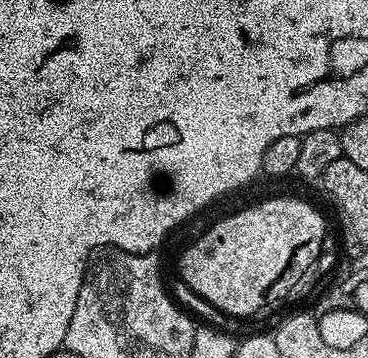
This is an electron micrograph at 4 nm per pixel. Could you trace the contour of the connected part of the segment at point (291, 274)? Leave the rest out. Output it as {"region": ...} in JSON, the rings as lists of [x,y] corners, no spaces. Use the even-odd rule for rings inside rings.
{"region":[[[272,197],[269,201],[260,201],[257,205],[248,205],[245,209],[240,209],[237,213],[232,213],[229,217],[224,217],[221,221],[216,221],[184,254],[180,257],[180,277],[205,301],[208,305],[213,305],[220,313],[229,313],[232,317],[248,317],[251,313],[256,313],[259,309],[265,310],[268,307],[270,295],[280,294],[287,296],[292,288],[296,289],[300,285],[300,278],[306,270],[312,267],[319,257],[320,249],[323,247],[323,239],[326,234],[324,228],[324,217],[308,201],[303,201],[300,197]]]}

